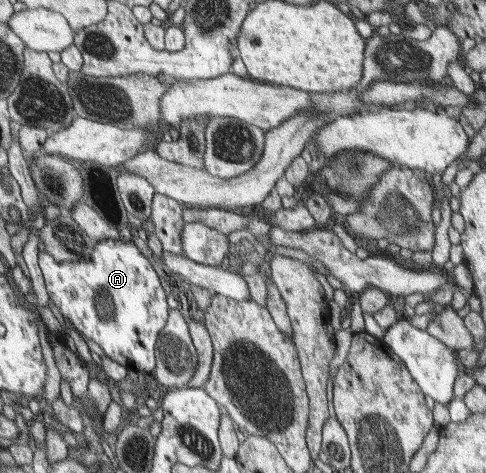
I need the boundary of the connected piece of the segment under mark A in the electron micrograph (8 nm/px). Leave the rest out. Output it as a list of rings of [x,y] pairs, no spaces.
[[[113,238],[98,240],[90,255],[89,263],[86,264],[82,261],[57,261],[45,251],[38,255],[38,264],[43,272],[50,300],[54,302],[54,306],[60,310],[62,316],[72,322],[72,326],[81,336],[86,336],[99,344],[108,358],[119,362],[128,370],[152,374],[156,352],[154,346],[158,342],[158,332],[166,326],[168,320],[168,304],[158,274],[132,241],[125,242]]]

